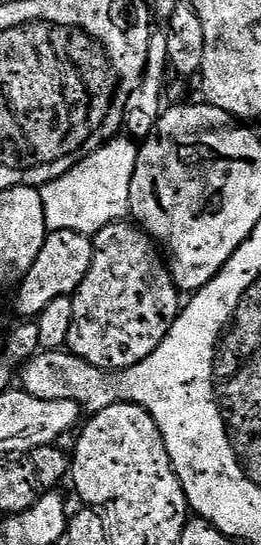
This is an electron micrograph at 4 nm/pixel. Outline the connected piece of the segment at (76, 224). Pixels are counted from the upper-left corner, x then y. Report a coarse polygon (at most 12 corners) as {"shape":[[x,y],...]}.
{"shape":[[118,135],[40,193],[46,229],[130,215],[138,145]]}

